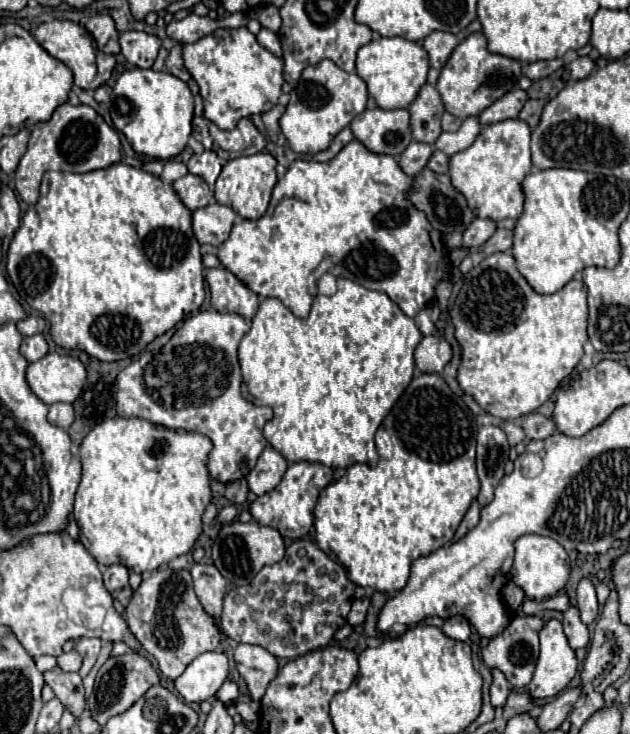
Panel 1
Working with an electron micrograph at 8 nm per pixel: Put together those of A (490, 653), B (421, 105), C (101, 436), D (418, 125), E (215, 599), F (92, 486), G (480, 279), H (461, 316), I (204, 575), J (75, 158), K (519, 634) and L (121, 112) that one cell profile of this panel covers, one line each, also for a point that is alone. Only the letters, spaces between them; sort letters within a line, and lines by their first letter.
A K
B D
C F
E I
G H
J
L

